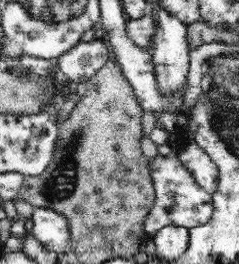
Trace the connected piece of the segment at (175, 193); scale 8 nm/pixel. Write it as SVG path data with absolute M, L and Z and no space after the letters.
M159 154L155 159L150 160L149 166L154 183L154 190L156 191L156 198L150 212L144 219L143 227L145 233L147 233L150 238L155 237L156 231L159 231L159 229L166 225L191 229L192 227L197 227L210 221L212 216L212 194L197 185L195 178L192 177L187 167L183 166L183 162L179 161L179 158L176 158L173 154L169 156Z

